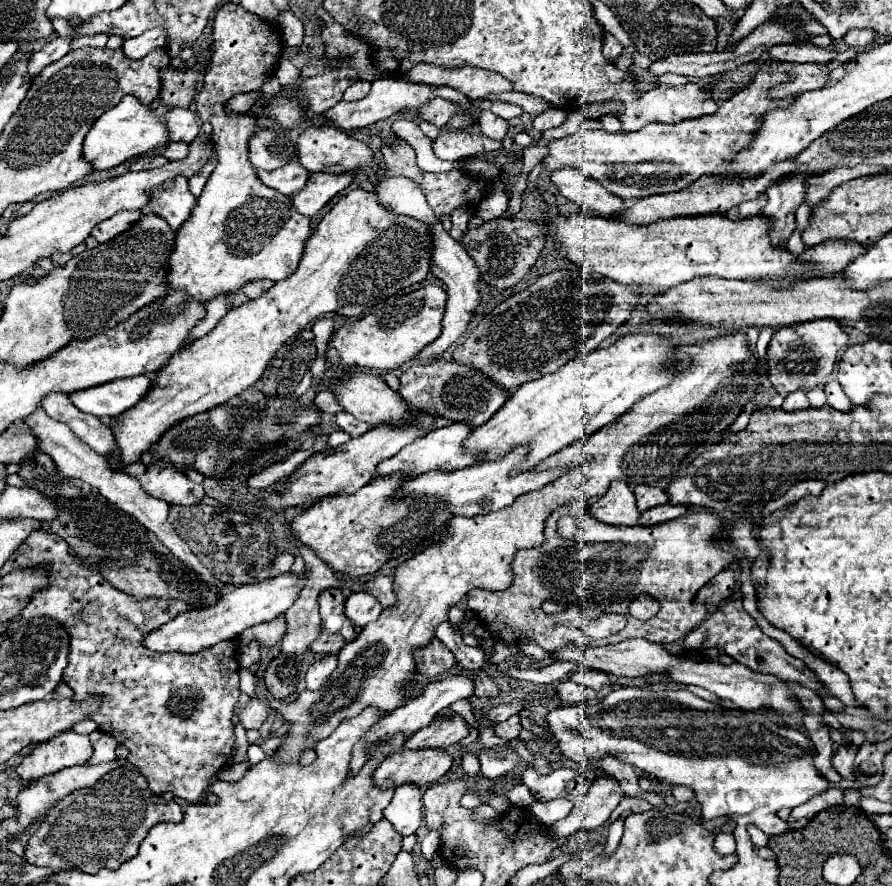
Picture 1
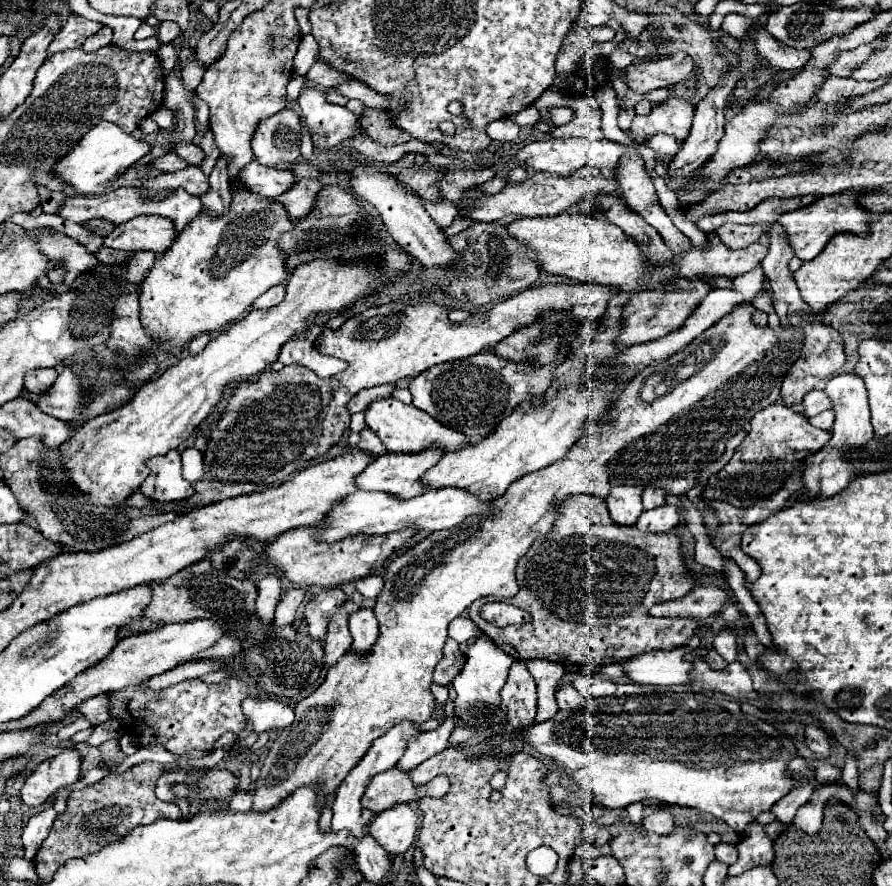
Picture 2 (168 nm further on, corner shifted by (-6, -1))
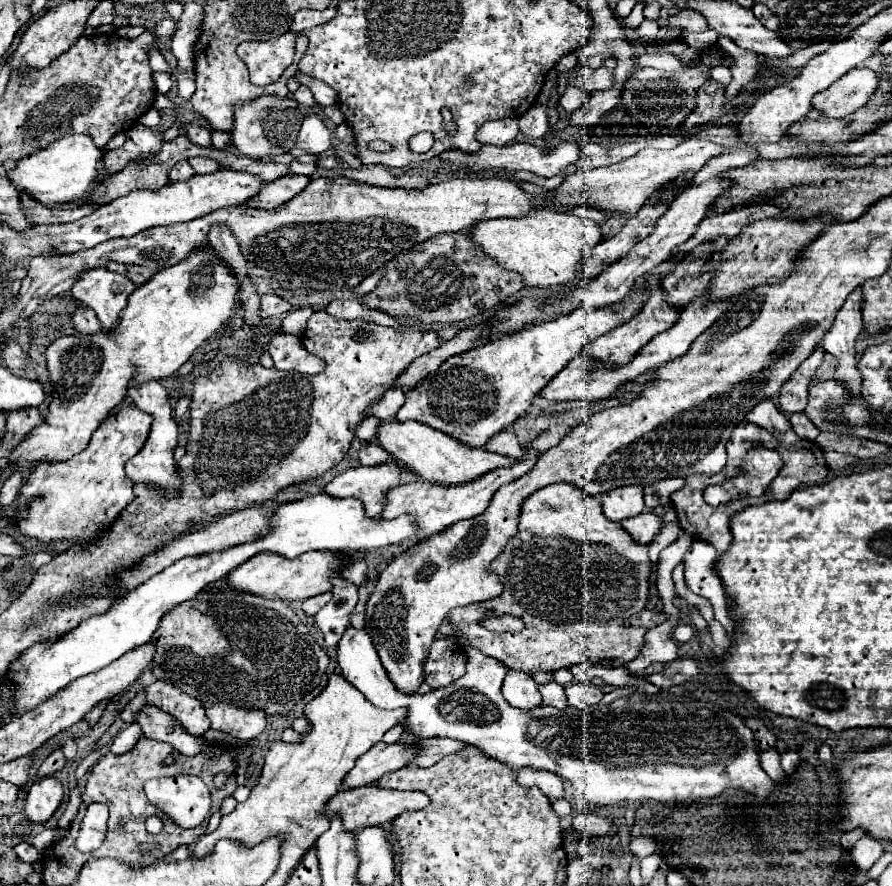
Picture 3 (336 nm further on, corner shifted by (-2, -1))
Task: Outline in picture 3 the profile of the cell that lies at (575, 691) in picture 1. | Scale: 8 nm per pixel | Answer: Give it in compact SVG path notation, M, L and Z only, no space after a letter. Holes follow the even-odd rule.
M548 682L548 684L540 684L538 686L540 694L542 694L542 704L548 704L548 706L554 706L554 708L566 708L568 702L566 702L566 694L564 694L564 688L556 682Z

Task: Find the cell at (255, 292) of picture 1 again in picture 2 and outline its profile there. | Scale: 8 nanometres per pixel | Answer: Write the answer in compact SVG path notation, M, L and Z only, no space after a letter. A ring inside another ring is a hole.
M272 286L268 292L264 292L260 298L256 298L256 302L252 304L252 308L272 308L276 306L280 300L284 298L284 286Z

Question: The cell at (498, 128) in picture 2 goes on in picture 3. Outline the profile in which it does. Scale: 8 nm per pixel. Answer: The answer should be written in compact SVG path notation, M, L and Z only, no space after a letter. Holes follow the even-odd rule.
M502 118L482 124L482 128L478 128L478 142L492 146L506 146L516 138L516 134L518 134L518 120Z

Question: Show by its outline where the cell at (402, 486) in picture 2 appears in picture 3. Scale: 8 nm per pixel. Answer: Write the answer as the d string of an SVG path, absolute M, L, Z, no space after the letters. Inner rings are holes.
M386 462L382 466L356 466L338 474L324 486L334 498L358 498L366 508L366 516L378 516L386 502L386 494L400 480L400 466Z

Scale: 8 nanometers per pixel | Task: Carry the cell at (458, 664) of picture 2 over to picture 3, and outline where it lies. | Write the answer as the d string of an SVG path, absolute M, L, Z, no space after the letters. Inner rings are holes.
M448 638L434 640L424 664L424 680L432 688L448 686L466 674L466 660L460 646Z

